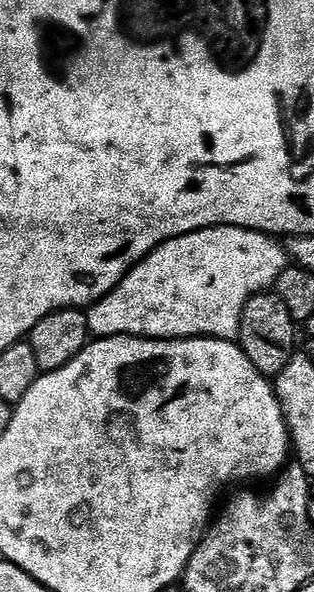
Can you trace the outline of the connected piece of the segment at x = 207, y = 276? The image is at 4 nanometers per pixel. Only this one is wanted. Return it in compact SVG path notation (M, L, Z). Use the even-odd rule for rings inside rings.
M216 225L179 235L147 254L103 299L88 306L89 332L94 338L151 337L155 341L176 341L179 337L214 337L234 340L241 331L243 307L257 293L276 286L279 275L290 268L286 246L270 234L238 225Z

